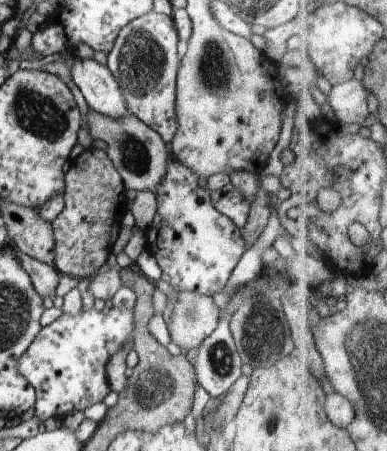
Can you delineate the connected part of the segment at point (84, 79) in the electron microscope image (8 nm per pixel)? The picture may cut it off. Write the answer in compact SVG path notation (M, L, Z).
M74 54L73 58L71 77L89 108L114 120L131 114L122 88L106 65L98 63L94 58L84 59Z

